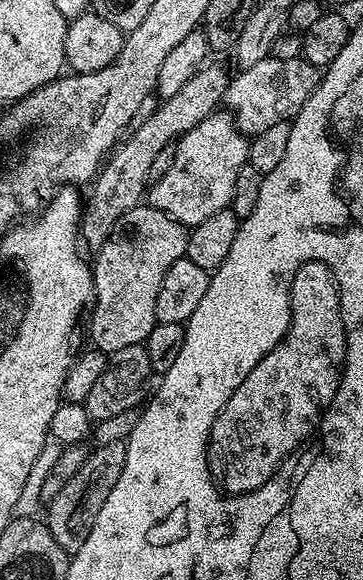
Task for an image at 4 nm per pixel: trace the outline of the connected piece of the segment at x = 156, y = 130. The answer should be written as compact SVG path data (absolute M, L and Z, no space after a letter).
M203 66L196 75L189 77L188 83L178 93L169 99L163 99L160 107L143 124L140 122L116 146L100 167L99 174L90 184L91 196L86 196L83 209L81 239L86 246L88 243L92 249L102 247L103 242L107 240L117 225L117 221L121 221L121 217L125 217L125 213L129 213L129 209L140 206L144 202L149 190L151 168L164 154L163 150L167 146L168 150L182 135L189 133L189 129L193 129L201 121L205 121L205 117L216 114L218 107L215 106L218 103L220 106L227 94L229 74L227 75L227 71L223 67L211 66Z

